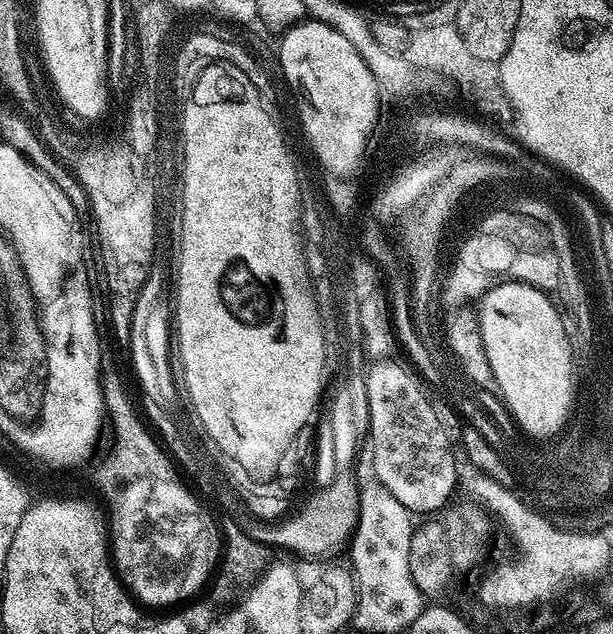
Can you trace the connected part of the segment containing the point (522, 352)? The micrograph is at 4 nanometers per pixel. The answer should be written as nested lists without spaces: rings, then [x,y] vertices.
[[[501,281],[486,291],[480,303],[479,324],[490,373],[499,383],[500,398],[508,407],[516,426],[525,435],[556,431],[561,426],[565,410],[575,405],[575,370],[567,333],[553,299],[529,283]]]

